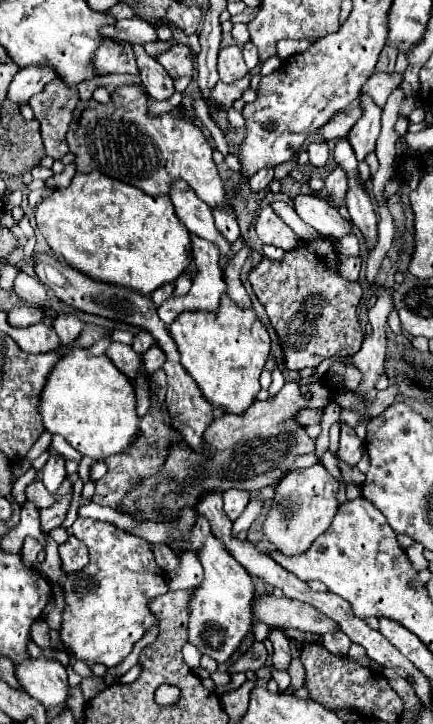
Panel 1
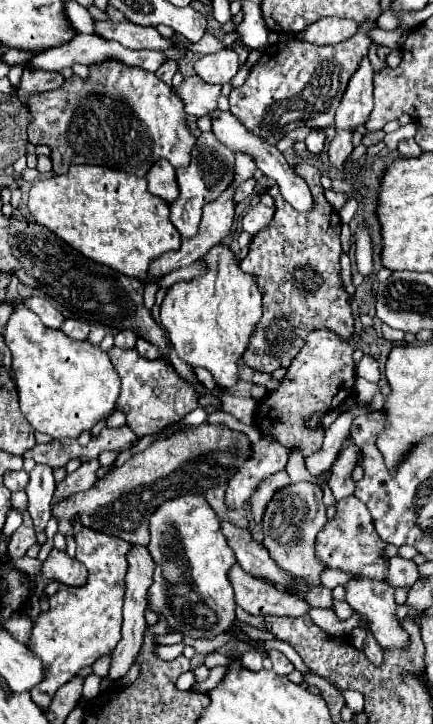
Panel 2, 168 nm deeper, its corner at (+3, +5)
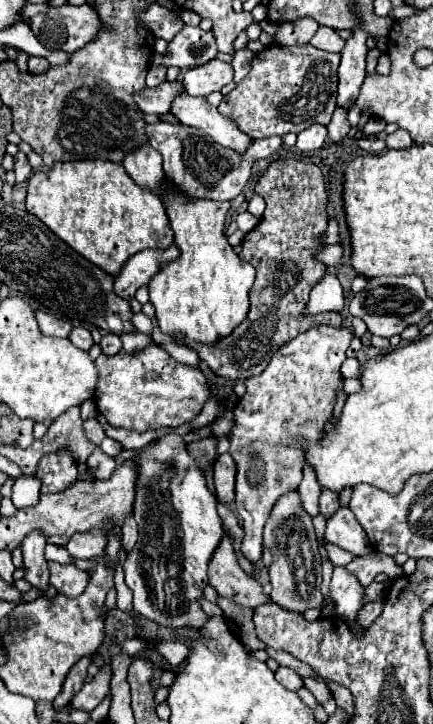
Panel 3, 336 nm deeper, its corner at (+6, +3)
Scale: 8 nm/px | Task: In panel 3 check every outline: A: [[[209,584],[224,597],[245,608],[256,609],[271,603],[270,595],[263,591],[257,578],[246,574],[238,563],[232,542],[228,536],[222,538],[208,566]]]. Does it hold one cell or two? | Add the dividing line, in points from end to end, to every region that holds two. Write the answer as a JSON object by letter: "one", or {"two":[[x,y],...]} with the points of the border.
{"A":"one"}

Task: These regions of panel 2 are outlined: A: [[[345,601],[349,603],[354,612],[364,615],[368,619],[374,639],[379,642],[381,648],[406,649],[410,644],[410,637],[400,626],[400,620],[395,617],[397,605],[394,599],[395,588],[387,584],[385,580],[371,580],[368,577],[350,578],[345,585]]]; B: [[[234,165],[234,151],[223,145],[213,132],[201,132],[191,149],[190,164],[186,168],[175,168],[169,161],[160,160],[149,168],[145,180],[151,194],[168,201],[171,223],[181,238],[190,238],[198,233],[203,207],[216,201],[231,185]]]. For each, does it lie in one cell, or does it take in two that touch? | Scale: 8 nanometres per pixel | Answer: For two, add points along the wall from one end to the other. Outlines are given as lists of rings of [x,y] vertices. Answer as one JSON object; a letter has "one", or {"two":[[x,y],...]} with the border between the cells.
{"A":"one","B":{"two":[[176,168],[175,179],[178,194],[173,200],[168,202]]}}

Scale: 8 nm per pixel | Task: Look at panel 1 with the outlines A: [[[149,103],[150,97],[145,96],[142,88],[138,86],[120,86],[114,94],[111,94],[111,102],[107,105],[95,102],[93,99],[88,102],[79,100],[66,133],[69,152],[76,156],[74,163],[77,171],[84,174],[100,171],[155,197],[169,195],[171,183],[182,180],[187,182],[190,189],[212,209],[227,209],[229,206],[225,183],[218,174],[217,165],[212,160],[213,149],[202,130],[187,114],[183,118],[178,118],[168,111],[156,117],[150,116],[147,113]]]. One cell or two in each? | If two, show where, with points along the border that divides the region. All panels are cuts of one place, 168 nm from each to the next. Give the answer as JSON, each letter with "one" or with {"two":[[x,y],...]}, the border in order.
{"A":"one"}

